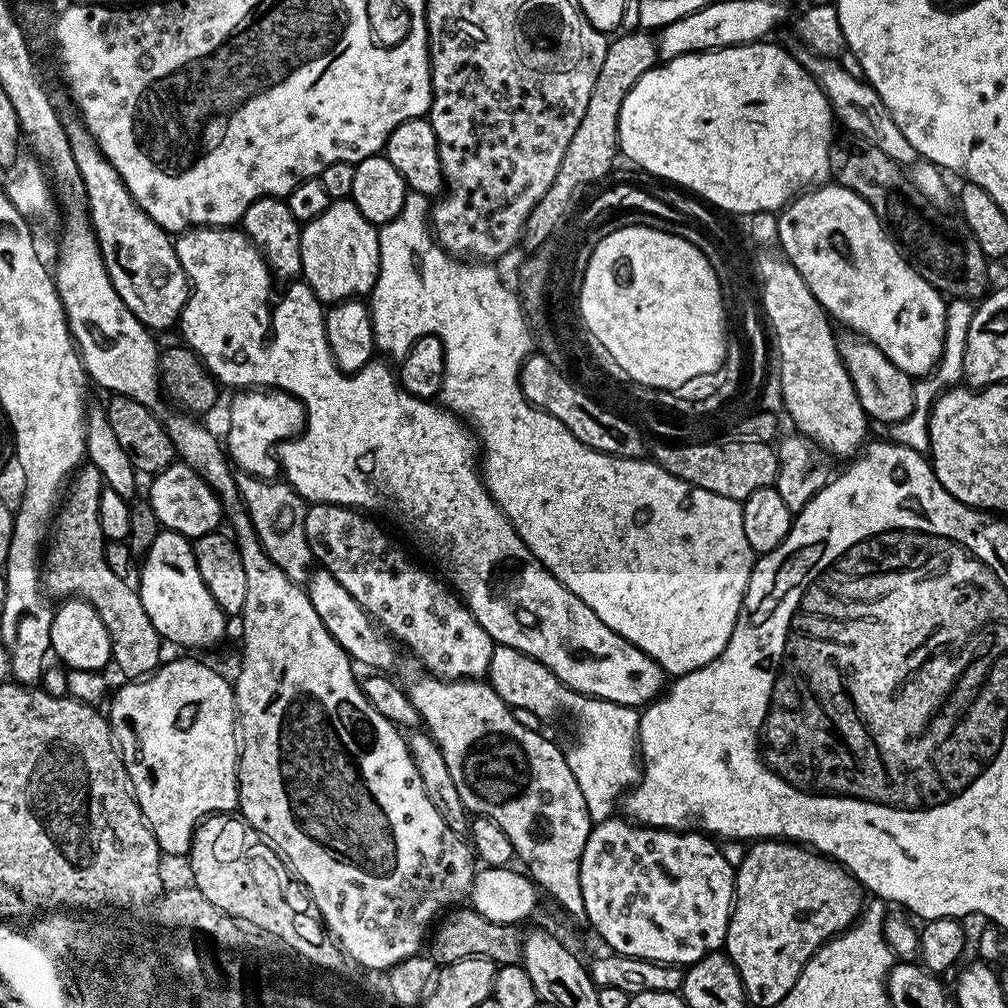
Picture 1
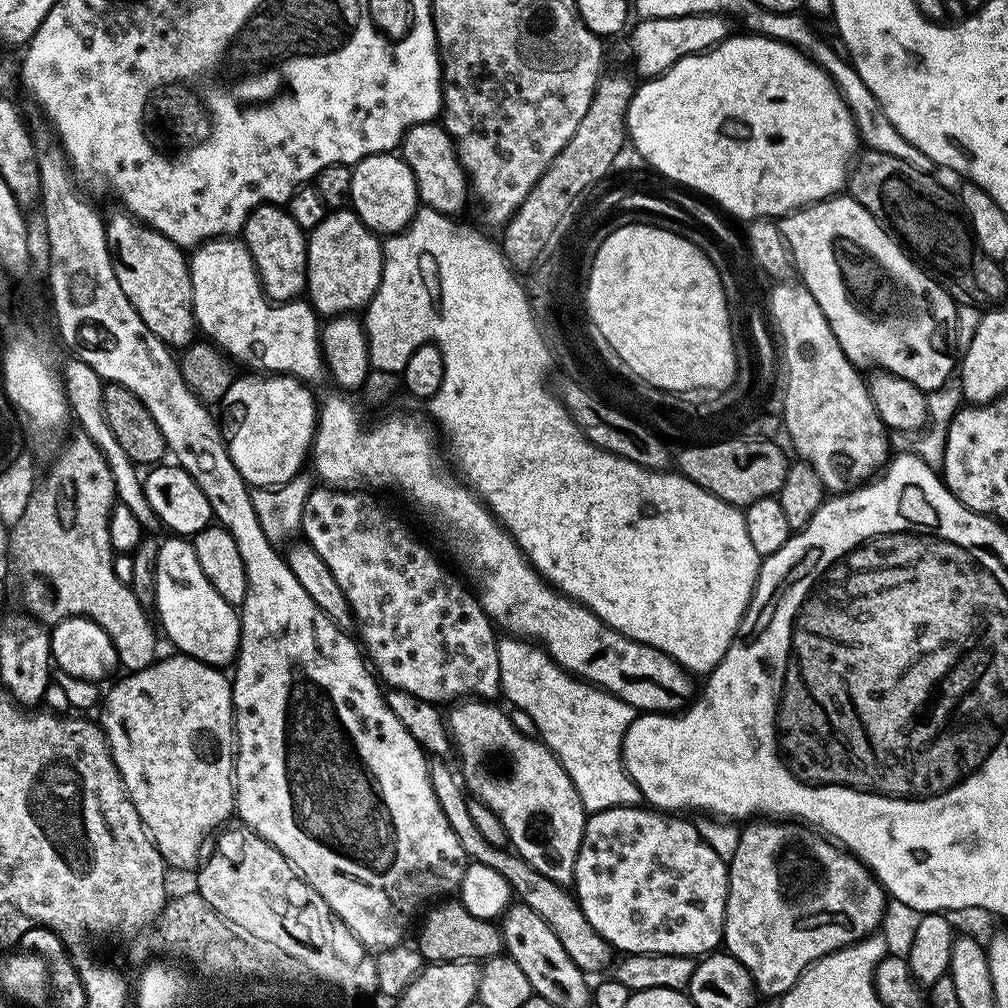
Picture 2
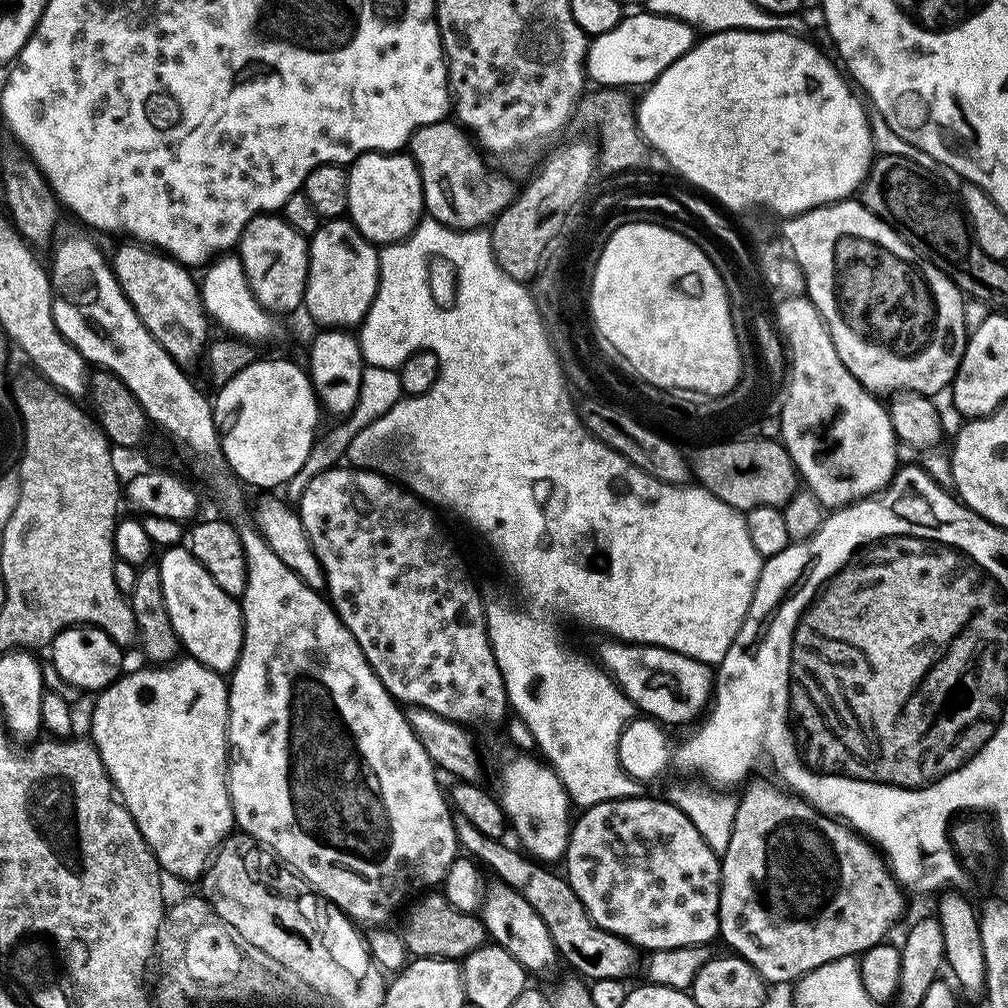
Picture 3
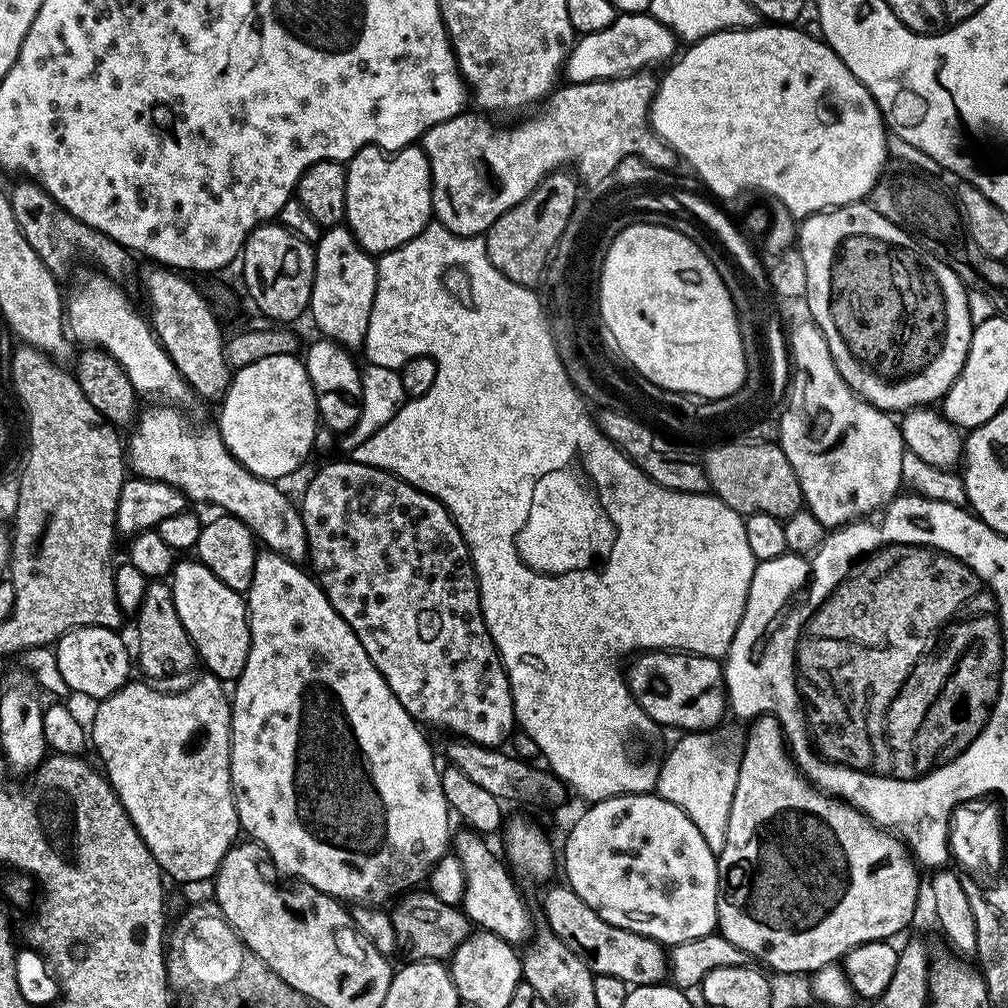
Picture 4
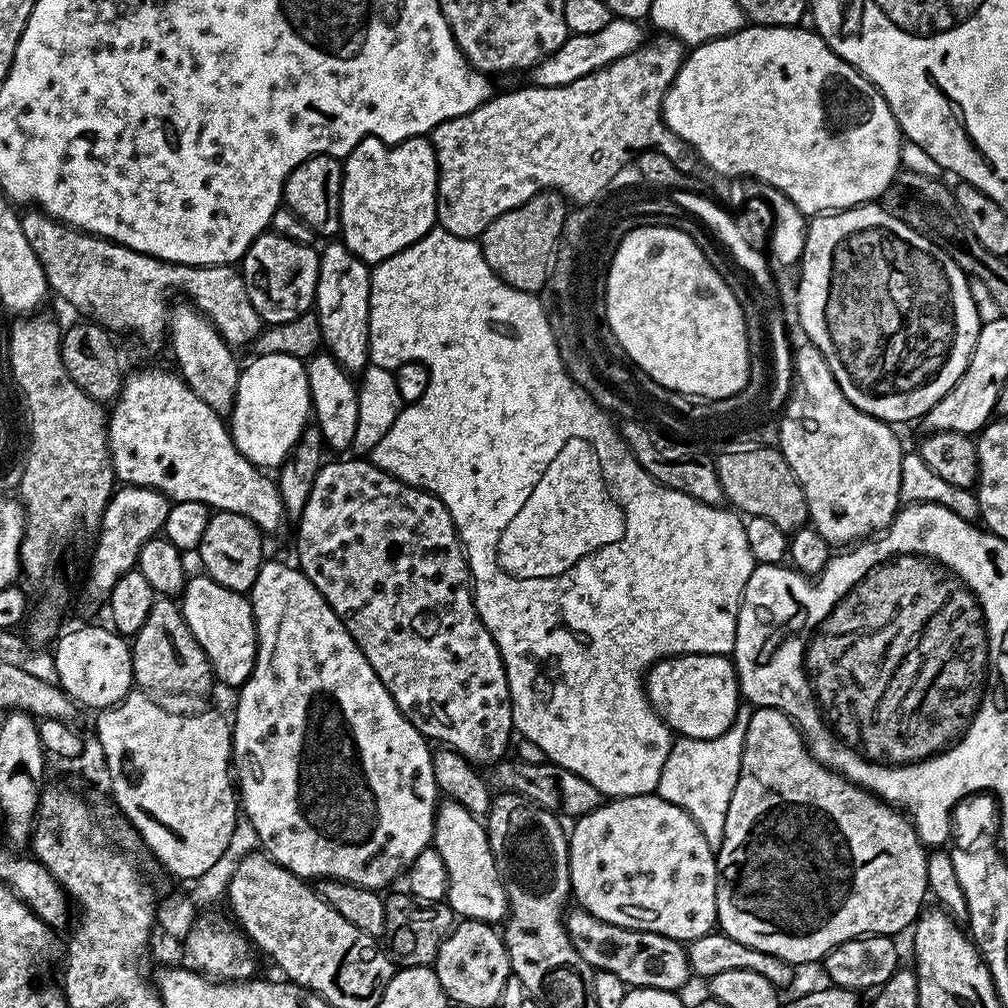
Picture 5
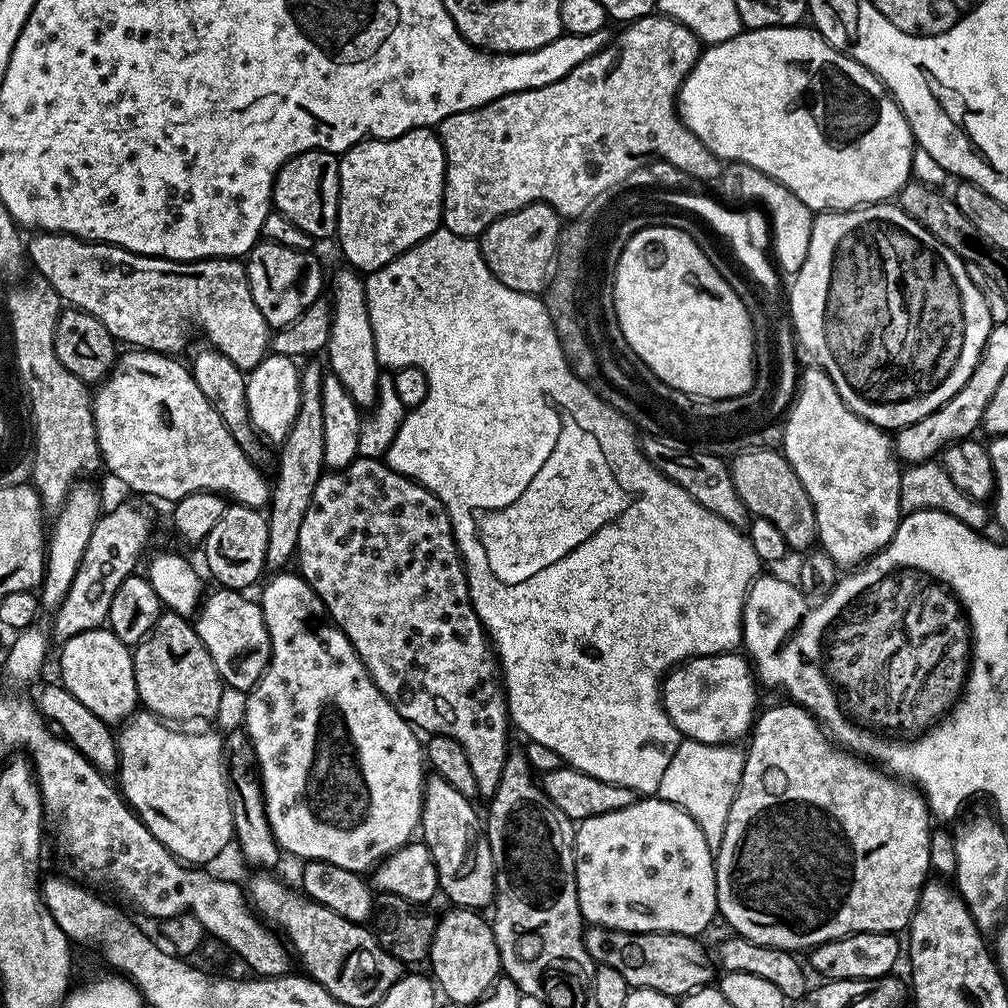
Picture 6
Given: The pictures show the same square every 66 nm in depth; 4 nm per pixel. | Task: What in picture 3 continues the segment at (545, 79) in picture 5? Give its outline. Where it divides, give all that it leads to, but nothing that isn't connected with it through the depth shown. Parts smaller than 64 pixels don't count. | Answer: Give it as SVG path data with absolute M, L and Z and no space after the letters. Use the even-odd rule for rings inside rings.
M641 10L641 12L634 13L633 16L625 15L618 22L618 26L614 26L614 30L606 30L606 34L591 37L588 45L586 76L591 83L593 80L593 85L602 88L624 90L629 87L627 84L647 86L653 80L658 79L671 64L678 62L678 58L682 58L697 42L698 32L691 24L682 22L678 18L659 16L657 12Z

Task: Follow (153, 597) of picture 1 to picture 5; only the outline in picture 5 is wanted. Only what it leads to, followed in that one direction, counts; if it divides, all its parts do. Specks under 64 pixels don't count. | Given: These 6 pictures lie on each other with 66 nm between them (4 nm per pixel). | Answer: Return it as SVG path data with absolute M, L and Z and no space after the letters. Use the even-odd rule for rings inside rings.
M199 574L187 581L182 593L182 611L186 618L186 626L190 626L190 634L198 638L198 646L206 654L208 663L217 681L229 684L232 690L239 689L241 684L246 683L252 673L252 667L256 661L256 623L252 613L252 601L245 593L235 592L218 582L214 582L207 574Z

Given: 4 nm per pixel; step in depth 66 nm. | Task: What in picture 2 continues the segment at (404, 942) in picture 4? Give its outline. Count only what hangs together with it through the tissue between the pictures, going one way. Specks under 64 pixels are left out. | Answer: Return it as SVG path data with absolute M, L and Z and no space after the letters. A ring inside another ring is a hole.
M448 898L443 902L433 903L423 916L419 921L420 933L414 944L425 961L483 962L505 951L504 936L499 927L491 920L474 918L474 914L470 914L470 910L466 910L459 899Z

